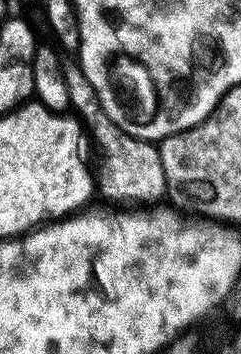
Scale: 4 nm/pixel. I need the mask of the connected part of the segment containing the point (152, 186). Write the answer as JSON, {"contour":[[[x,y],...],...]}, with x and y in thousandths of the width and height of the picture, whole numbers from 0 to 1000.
{"contour":[[[257,172],[261,226],[278,226],[278,271],[299,319],[328,336],[349,376],[386,398],[402,421],[402,480],[394,469],[394,525],[452,559],[494,559],[510,576],[610,576],[651,565],[693,537],[668,427],[639,404],[598,401],[589,390],[510,373],[444,316],[427,316],[427,294],[411,294],[411,271],[394,271],[394,249],[361,226],[336,198],[332,172]]]}

